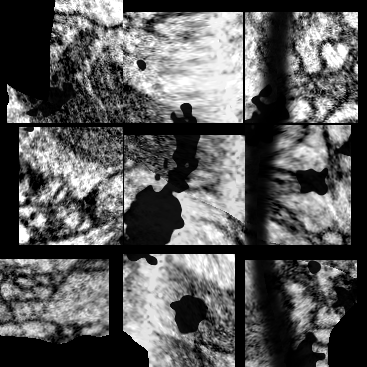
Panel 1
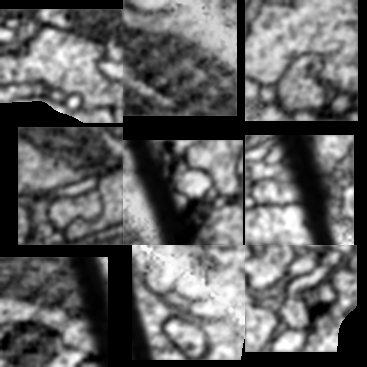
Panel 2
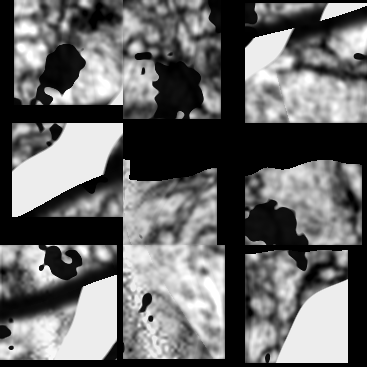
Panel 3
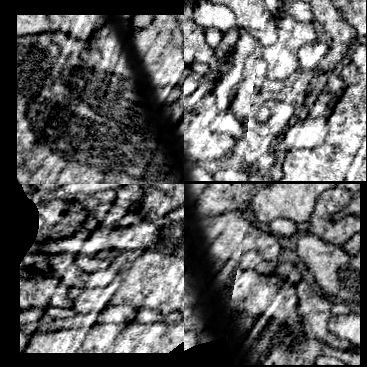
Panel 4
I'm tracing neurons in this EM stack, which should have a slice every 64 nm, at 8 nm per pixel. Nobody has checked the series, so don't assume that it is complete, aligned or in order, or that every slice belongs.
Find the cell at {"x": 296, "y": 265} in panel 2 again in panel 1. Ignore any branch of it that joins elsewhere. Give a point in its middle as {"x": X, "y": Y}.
{"x": 333, "y": 54}

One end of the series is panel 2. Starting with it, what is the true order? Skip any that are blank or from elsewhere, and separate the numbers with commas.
2, 4, 1, 3

